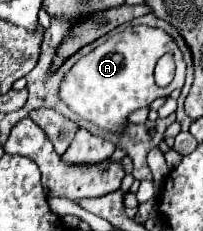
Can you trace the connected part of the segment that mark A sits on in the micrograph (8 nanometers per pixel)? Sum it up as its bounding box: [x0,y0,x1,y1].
[59,25,185,135]

